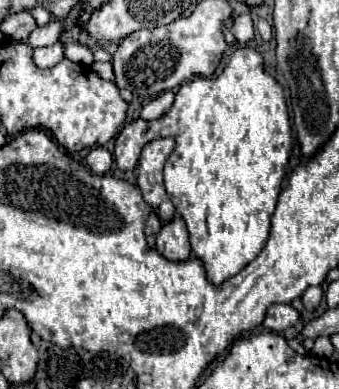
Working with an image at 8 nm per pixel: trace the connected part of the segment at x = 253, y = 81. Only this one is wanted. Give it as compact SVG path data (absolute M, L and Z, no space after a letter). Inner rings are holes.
M240 46L226 64L218 78L196 78L178 88L176 100L170 112L158 120L134 120L124 126L116 136L114 158L120 170L132 172L138 164L142 148L158 138L172 136L176 148L166 160L164 184L168 198L176 206L176 212L184 218L192 252L202 260L208 280L220 286L230 276L238 274L250 260L254 260L270 234L270 218L276 208L282 180L286 176L286 164L292 148L292 132L288 122L288 110L284 102L282 86L262 68L262 54L252 46Z

